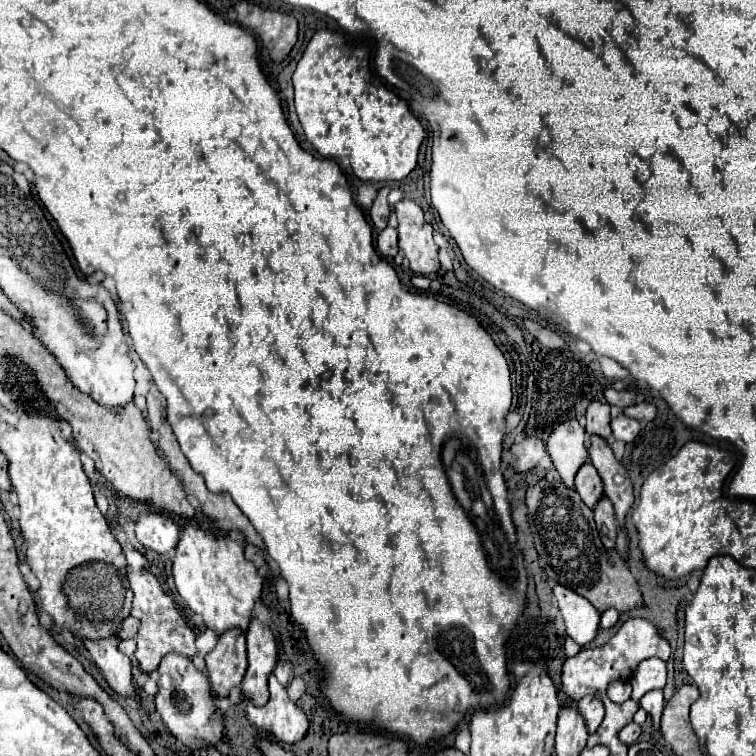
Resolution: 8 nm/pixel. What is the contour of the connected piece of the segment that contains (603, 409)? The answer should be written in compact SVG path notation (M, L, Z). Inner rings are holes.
M592 401L588 411L586 411L586 431L588 435L598 435L606 441L612 439L612 431L610 431L610 407L602 405L598 401Z

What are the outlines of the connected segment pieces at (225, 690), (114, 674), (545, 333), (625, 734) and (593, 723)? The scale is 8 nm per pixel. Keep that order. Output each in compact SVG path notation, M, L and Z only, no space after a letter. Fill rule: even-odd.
M234 627L226 631L226 635L220 635L214 651L206 655L206 669L212 693L228 697L230 689L240 685L246 667L246 633Z
M106 637L98 641L84 639L84 647L90 651L96 667L102 671L108 685L114 691L132 697L136 683L132 681L130 673L130 659L118 651L116 637Z
M524 319L524 329L526 329L528 333L532 333L532 335L534 335L544 347L548 347L548 349L562 349L562 347L564 347L564 339L562 339L558 333L550 331L548 327L538 325L536 321Z
M636 723L626 725L626 727L618 733L618 739L620 739L624 745L632 745L632 743L636 743L638 737L640 737L640 725L636 725Z
M586 695L578 701L578 709L586 719L586 727L590 733L594 733L598 729L598 725L604 719L604 707L602 707L602 699L598 699L598 695Z

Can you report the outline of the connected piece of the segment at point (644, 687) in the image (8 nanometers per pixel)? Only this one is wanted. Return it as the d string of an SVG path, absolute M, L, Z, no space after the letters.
M644 659L636 667L636 673L632 677L632 699L638 703L642 695L650 689L662 689L666 685L666 663L662 659Z

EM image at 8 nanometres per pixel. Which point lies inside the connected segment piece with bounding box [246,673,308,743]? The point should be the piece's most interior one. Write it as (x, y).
(285, 721)

